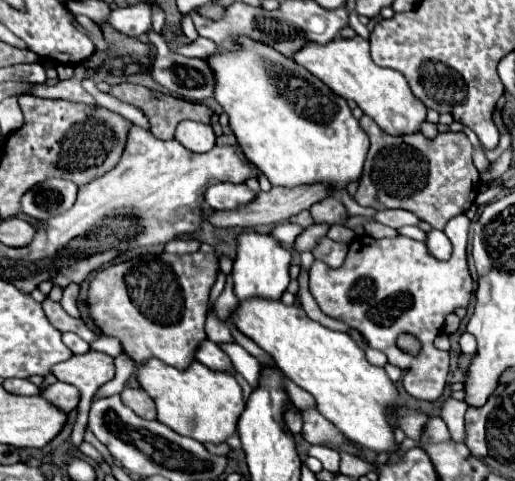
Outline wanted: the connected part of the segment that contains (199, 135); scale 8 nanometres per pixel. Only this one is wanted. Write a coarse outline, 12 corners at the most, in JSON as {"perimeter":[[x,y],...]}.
{"perimeter":[[185,120],[175,140],[191,152],[209,152],[215,134],[209,124]]}

